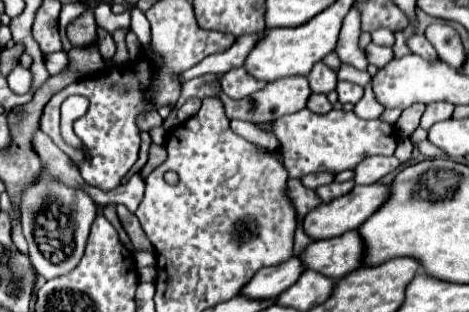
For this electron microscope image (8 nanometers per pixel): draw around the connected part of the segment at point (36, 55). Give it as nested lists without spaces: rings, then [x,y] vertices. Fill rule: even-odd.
[[[28,48],[28,54],[34,58],[34,62],[30,66],[30,72],[32,72],[32,86],[30,86],[30,91],[33,93],[48,80],[50,74],[48,74],[48,70],[44,66],[44,58],[42,58],[42,54],[40,54],[38,48]]]

